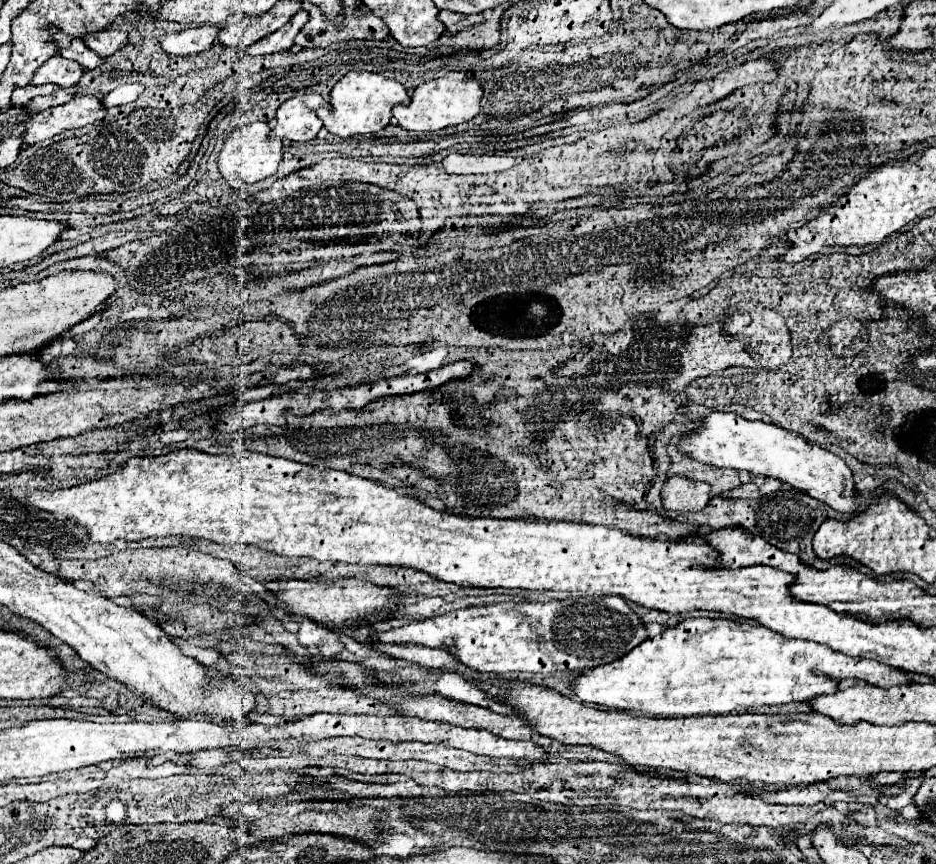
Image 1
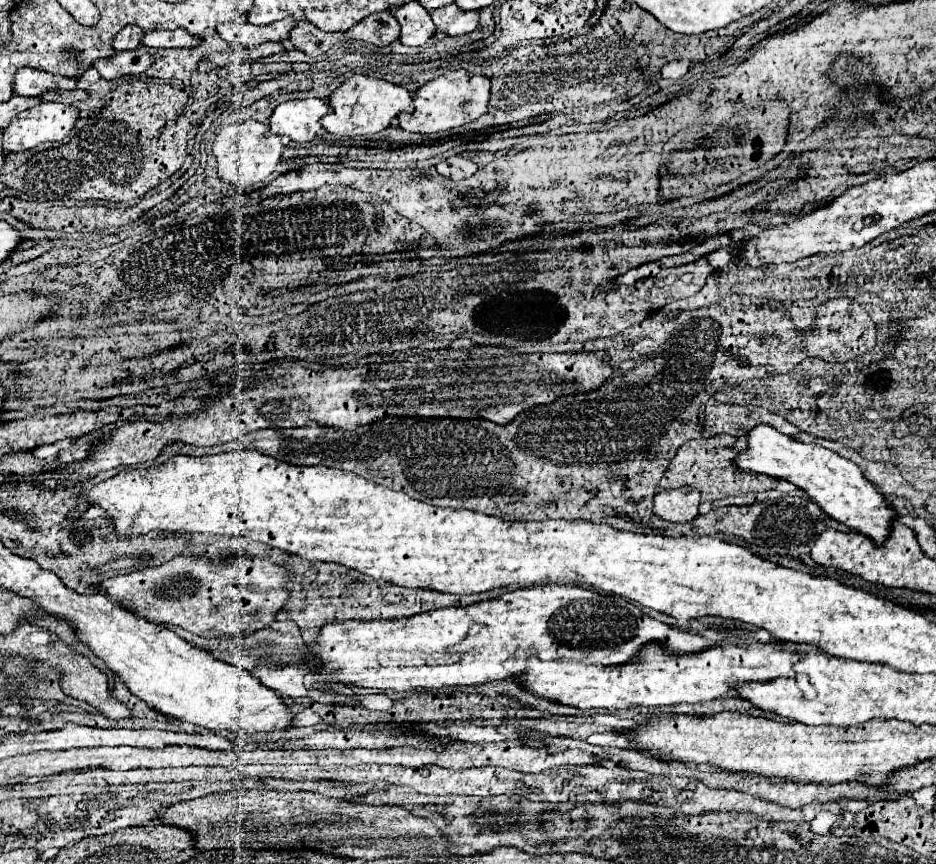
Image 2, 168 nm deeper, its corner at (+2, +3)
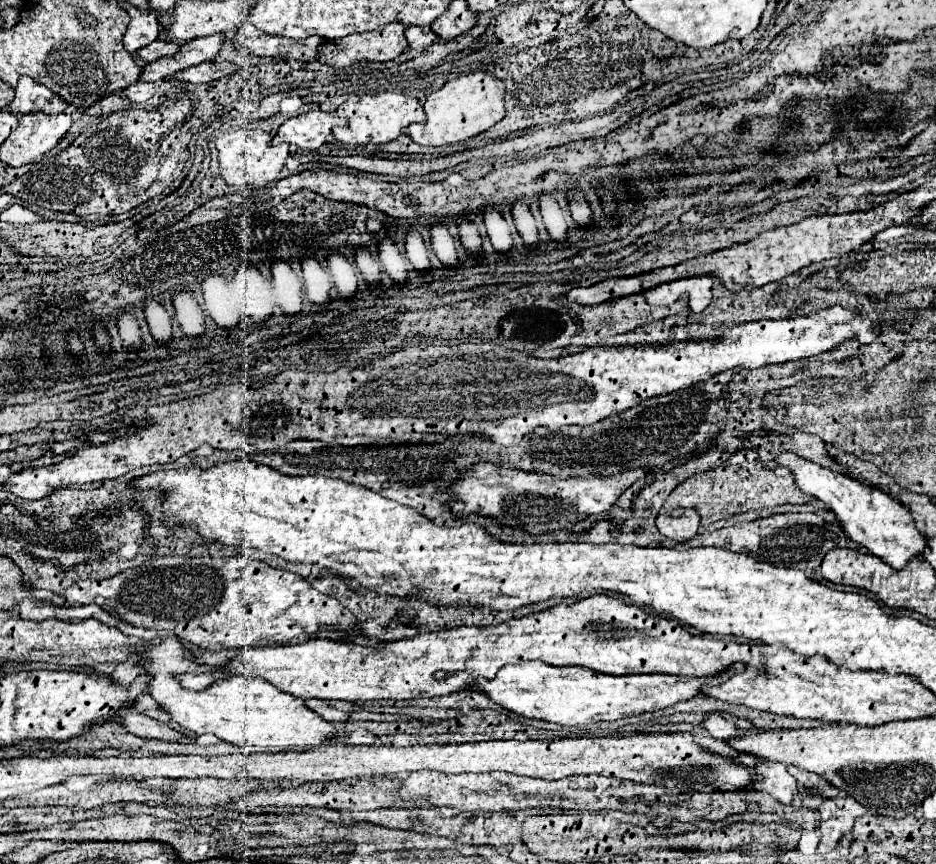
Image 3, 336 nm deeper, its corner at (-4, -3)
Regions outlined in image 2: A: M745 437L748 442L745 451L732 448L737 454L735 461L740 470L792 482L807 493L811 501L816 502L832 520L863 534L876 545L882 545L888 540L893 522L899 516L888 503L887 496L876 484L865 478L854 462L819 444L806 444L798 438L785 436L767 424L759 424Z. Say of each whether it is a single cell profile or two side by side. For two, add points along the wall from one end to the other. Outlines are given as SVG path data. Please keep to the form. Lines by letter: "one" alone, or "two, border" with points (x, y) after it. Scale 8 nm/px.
A: one

